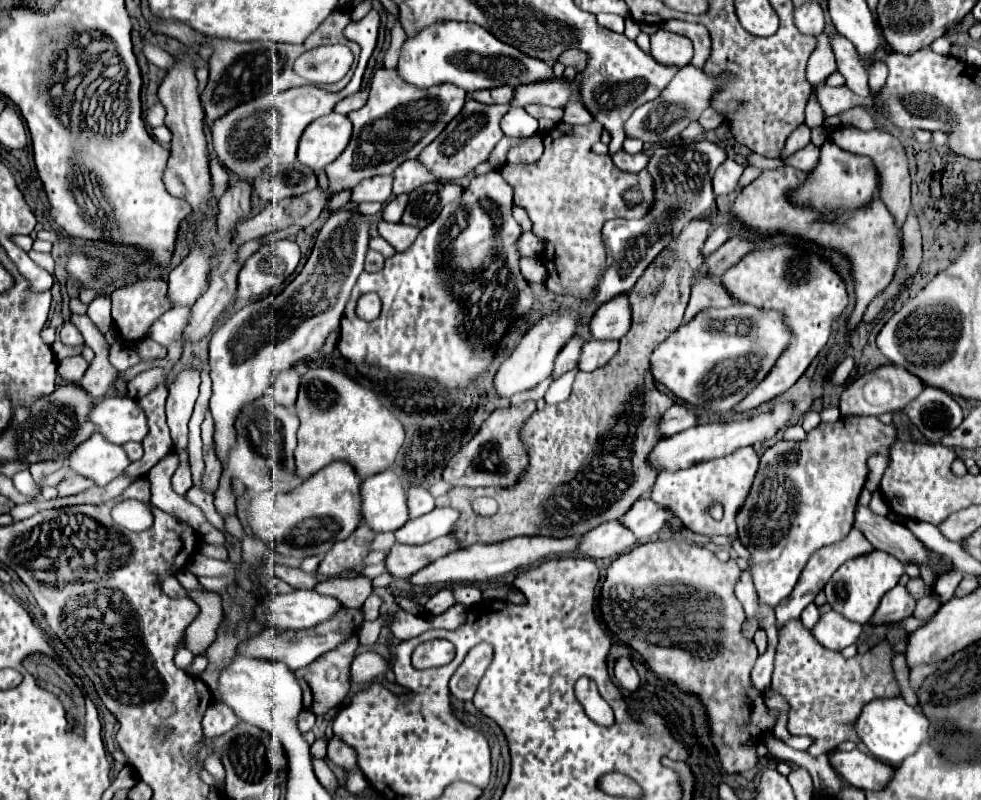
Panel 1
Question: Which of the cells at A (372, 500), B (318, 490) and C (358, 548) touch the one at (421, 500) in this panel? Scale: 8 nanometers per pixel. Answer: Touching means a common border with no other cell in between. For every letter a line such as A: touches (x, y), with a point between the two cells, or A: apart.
A: touches (407, 504)
B: apart
C: apart

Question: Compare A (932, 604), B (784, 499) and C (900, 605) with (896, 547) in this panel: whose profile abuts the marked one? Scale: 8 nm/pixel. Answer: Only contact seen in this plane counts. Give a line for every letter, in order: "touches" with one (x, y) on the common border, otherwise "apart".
A: apart
B: touches (854, 515)
C: apart

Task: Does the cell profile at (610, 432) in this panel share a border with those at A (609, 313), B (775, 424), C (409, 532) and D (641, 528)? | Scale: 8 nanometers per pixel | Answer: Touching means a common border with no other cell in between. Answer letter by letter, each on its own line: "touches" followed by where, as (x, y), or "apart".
A: touches (630, 317)
B: touches (652, 453)
C: touches (452, 507)
D: touches (631, 507)

